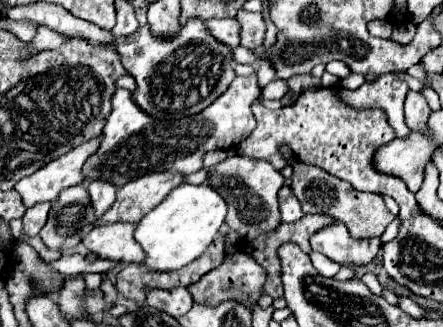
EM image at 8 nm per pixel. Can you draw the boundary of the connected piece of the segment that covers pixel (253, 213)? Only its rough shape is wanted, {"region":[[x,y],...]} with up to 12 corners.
{"region":[[229,156],[207,184],[241,240],[281,224],[285,178],[265,160]]}

